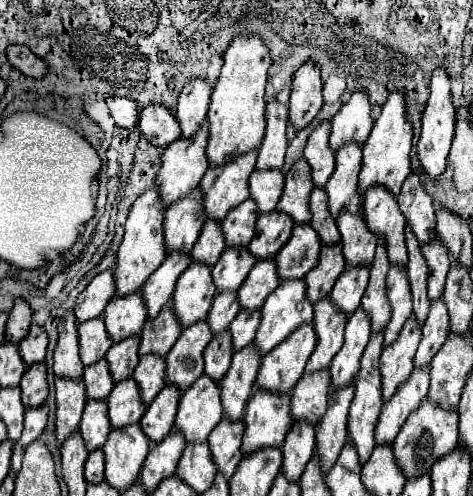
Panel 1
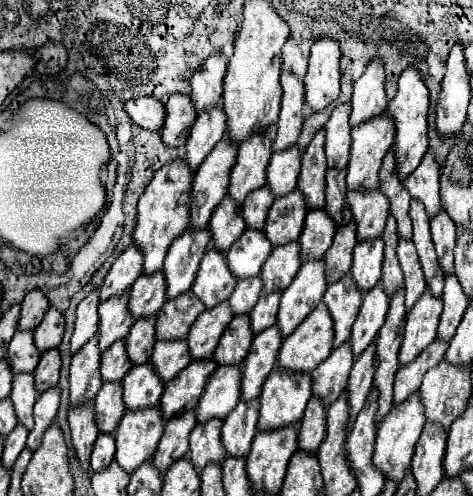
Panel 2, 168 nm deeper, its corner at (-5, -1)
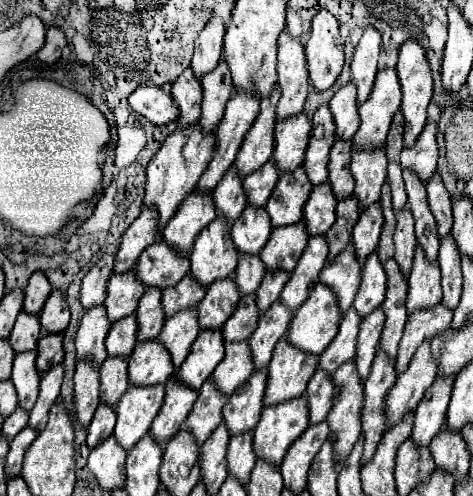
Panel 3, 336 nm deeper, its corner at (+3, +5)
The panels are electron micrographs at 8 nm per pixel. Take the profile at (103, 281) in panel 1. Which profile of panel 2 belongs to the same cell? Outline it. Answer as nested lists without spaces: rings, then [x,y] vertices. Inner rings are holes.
[[[130,244],[128,250],[124,250],[112,264],[100,288],[100,300],[108,300],[110,296],[124,294],[128,286],[132,286],[132,282],[136,282],[136,278],[142,274],[140,272],[142,264],[144,264],[144,258],[140,258],[140,252],[136,250],[136,246]]]

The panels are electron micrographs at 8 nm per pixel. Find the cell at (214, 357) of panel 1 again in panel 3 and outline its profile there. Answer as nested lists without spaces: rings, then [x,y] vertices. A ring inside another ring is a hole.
[[[254,294],[242,296],[238,306],[236,306],[236,312],[220,328],[224,342],[244,342],[244,340],[248,340],[248,336],[252,336],[252,332],[256,330],[258,316],[260,316],[260,312],[256,312]]]

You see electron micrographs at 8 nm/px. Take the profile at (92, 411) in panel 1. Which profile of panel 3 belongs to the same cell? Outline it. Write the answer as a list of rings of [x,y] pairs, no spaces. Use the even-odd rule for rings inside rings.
[[[106,358],[100,366],[100,402],[114,408],[128,390],[128,364],[124,358]]]

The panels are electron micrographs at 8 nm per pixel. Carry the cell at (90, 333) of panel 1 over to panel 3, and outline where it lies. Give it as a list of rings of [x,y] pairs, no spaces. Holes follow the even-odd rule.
[[[132,270],[124,272],[122,276],[112,276],[108,282],[108,292],[104,300],[104,308],[110,322],[130,316],[136,310],[136,300],[144,294],[144,288],[132,280]]]

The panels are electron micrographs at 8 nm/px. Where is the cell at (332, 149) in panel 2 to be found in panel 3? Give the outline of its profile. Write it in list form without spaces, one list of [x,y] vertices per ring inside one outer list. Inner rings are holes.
[[[348,82],[344,88],[340,88],[334,94],[334,98],[330,100],[330,112],[336,122],[336,138],[352,140],[360,124],[358,104],[356,104],[356,86],[352,82]]]

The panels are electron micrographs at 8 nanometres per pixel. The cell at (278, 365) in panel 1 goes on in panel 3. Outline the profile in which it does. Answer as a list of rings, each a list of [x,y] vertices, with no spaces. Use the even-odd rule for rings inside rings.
[[[318,282],[308,300],[294,312],[286,340],[308,354],[322,354],[334,340],[338,324],[340,312],[336,312],[336,300],[332,300],[332,292]]]

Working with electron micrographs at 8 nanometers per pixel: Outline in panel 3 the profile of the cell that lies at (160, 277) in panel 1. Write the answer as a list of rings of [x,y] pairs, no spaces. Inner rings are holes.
[[[192,192],[178,208],[176,216],[166,224],[162,238],[168,246],[176,248],[180,256],[188,256],[200,230],[204,230],[214,218],[216,218],[216,210],[212,208],[210,194],[196,196],[196,192]]]

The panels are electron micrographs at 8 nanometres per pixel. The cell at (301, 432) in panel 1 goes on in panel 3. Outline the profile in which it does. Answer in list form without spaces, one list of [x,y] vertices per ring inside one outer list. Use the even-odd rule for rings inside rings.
[[[316,370],[316,374],[308,382],[306,400],[310,412],[310,426],[320,424],[328,414],[328,408],[332,408],[332,376]]]

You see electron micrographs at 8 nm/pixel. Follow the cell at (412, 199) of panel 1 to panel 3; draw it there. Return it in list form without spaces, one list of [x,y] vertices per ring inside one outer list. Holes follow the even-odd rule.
[[[428,122],[422,130],[422,136],[416,140],[412,148],[404,148],[400,156],[402,170],[412,170],[424,184],[434,176],[438,160],[438,144],[436,144],[436,124]]]

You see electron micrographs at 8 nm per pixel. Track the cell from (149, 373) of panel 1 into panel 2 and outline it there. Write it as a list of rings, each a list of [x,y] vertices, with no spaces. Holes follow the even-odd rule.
[[[160,340],[154,346],[154,354],[150,358],[150,364],[156,368],[158,376],[168,382],[178,376],[188,364],[192,362],[188,342],[184,340]]]

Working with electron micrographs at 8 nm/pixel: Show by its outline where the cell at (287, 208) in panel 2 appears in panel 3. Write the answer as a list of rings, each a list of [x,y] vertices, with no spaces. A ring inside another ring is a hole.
[[[298,168],[296,172],[288,172],[288,176],[280,176],[274,192],[270,194],[264,206],[270,216],[272,228],[300,222],[310,190],[312,184],[304,176],[304,168]]]

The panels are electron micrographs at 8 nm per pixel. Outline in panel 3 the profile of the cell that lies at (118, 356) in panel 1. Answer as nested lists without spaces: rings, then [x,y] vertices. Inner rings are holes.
[[[144,292],[136,308],[136,322],[138,322],[138,342],[154,340],[164,326],[164,310],[160,308],[160,292]]]

